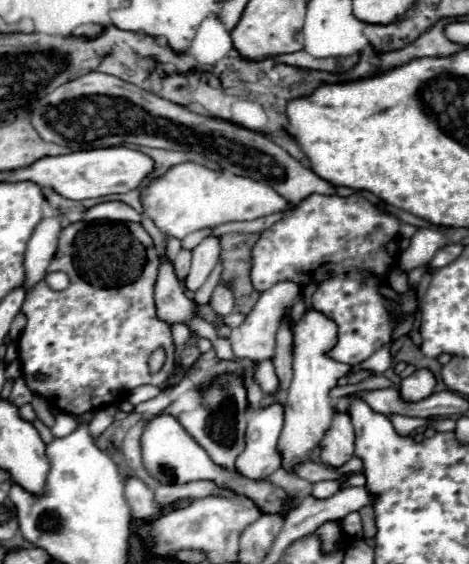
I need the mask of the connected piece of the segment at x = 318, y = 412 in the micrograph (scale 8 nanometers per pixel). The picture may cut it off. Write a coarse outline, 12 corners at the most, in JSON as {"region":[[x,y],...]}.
{"region":[[307,309],[295,323],[283,467],[307,461],[349,373],[329,357],[337,325]]}

